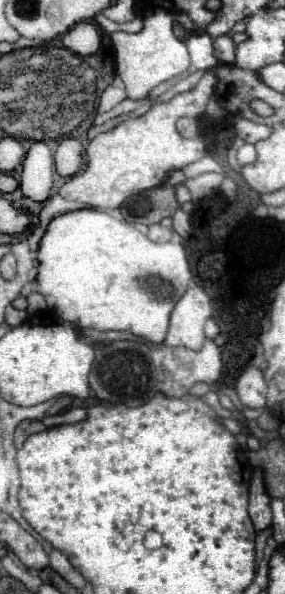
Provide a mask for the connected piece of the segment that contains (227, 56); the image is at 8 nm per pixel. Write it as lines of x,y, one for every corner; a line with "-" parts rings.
222,35
214,41
214,53
220,63
232,63
234,61
234,47
236,43
232,41
230,35

